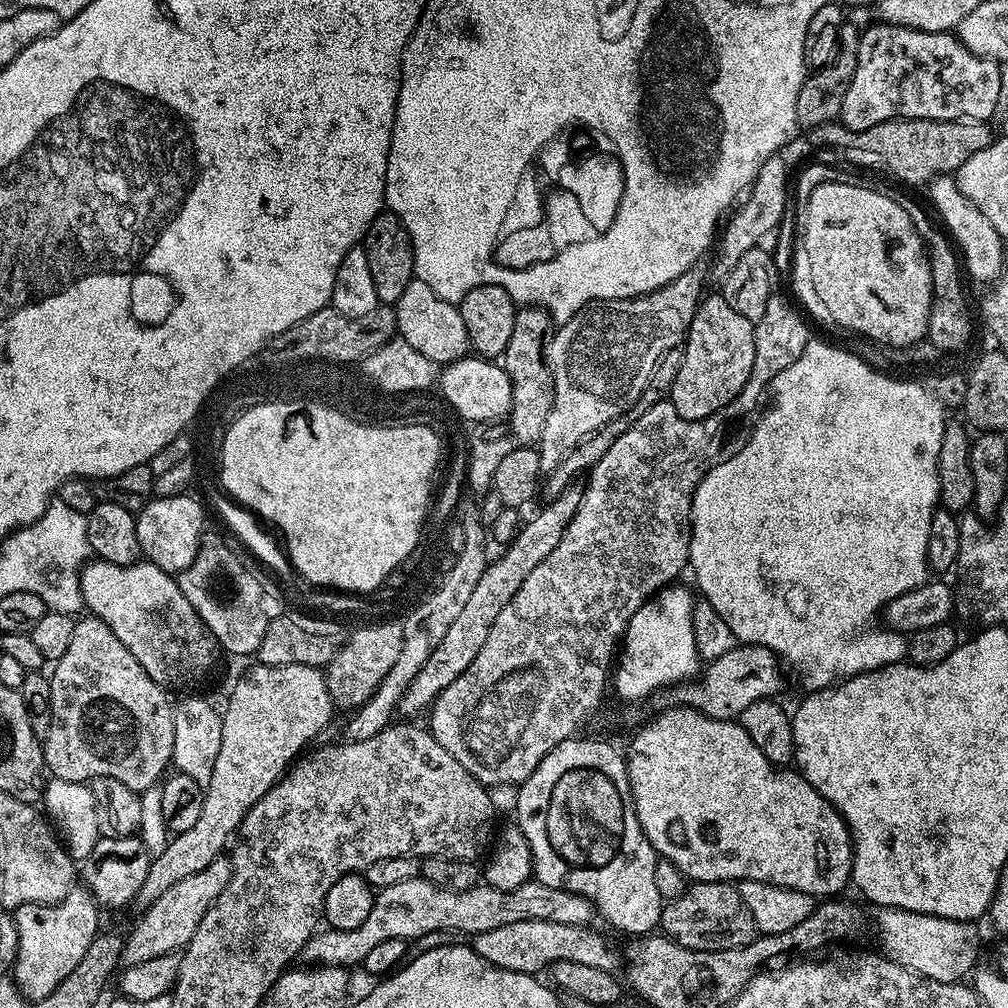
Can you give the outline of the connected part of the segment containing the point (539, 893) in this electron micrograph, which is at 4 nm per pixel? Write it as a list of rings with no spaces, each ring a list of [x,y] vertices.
[[[529,878],[515,890],[498,890],[489,884],[479,883],[474,889],[474,928],[476,932],[498,930],[498,926],[510,926],[510,922],[535,920],[541,925],[546,922],[562,922],[566,926],[591,925],[594,909],[585,896],[574,894],[570,890],[558,890],[546,886],[535,878]]]

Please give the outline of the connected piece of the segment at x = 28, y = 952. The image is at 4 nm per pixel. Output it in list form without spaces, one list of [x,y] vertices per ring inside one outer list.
[[[77,886],[73,892],[65,891],[56,904],[31,903],[20,905],[15,911],[18,926],[17,965],[40,964],[40,996],[50,994],[74,966],[82,962],[82,954],[90,950],[90,942],[101,931],[98,905],[92,893]]]

